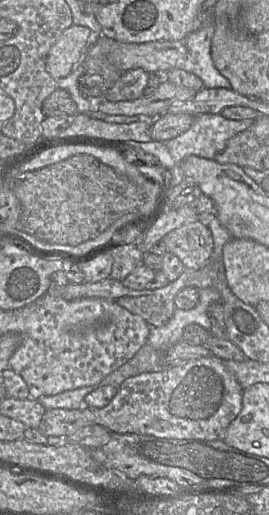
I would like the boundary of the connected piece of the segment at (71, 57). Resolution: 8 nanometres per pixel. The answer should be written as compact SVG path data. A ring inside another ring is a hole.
M72 24L51 47L46 58L45 69L55 79L68 76L73 67L82 62L89 46L91 30Z

